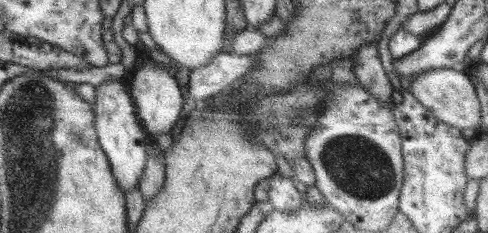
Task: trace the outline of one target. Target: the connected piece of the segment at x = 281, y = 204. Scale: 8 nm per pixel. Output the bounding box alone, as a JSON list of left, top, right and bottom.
[269,172,304,213]

